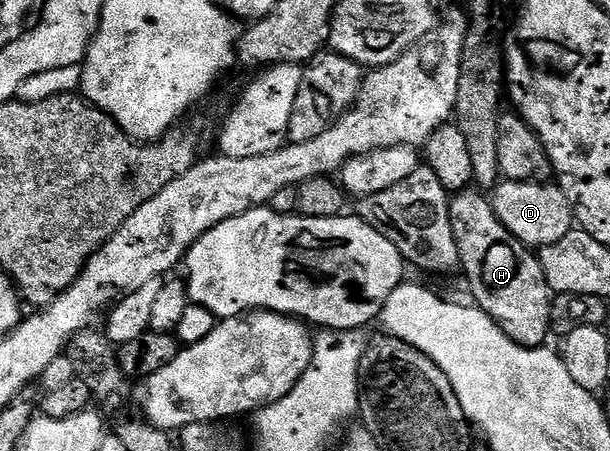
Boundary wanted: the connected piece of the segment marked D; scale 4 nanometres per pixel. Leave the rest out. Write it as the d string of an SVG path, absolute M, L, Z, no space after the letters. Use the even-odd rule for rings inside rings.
M503 179L490 190L489 200L499 222L521 244L532 250L538 251L545 245L552 245L565 239L565 235L569 235L573 228L571 204L558 184Z

